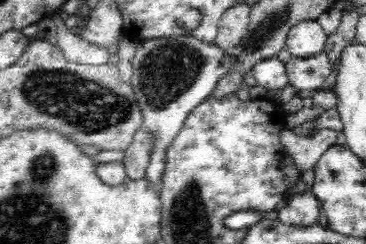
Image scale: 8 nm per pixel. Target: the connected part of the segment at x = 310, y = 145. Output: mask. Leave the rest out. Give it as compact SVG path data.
M285 128L279 132L280 143L284 153L293 158L298 172L314 169L323 153L336 146L339 132L329 128L321 128L314 137L295 135L293 130Z

